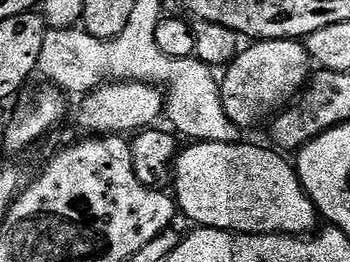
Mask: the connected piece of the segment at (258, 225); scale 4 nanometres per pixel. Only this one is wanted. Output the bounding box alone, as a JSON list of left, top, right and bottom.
[174,141,318,235]

